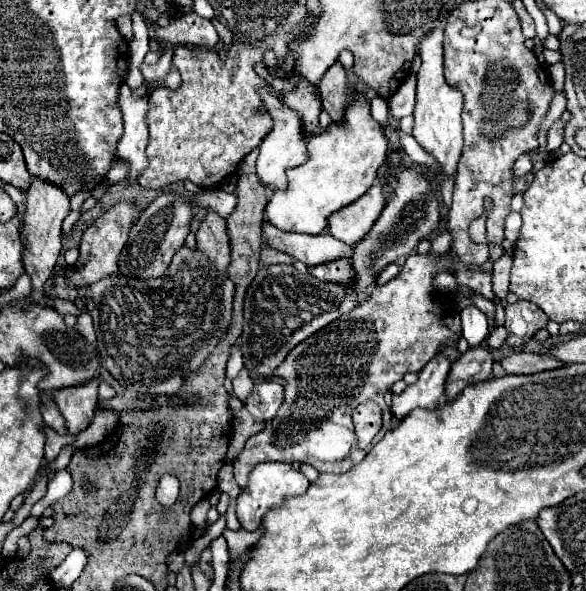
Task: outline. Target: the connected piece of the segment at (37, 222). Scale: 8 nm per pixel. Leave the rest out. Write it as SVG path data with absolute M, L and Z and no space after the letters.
M32 177L32 183L26 191L26 213L22 217L22 243L24 243L24 259L22 261L24 261L26 273L32 277L34 293L30 295L30 299L34 303L38 303L44 297L44 283L52 275L58 253L62 249L62 237L60 237L62 221L68 213L70 213L70 199L64 193L64 189L60 189L60 185L56 185L52 181Z

